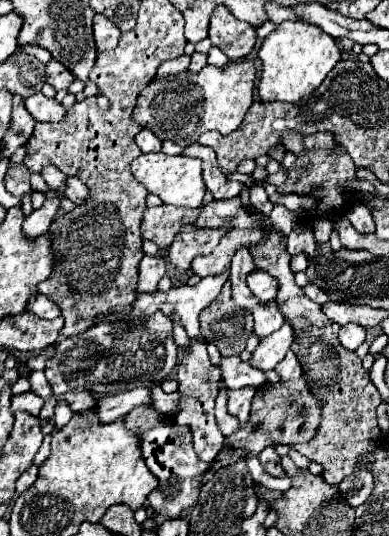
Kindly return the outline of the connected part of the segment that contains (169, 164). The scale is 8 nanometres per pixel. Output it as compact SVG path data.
M164 152L156 154L142 154L132 164L134 178L146 186L148 192L162 198L164 204L176 204L176 206L188 206L198 208L204 202L206 184L202 180L202 162L198 158L188 156L168 156Z

